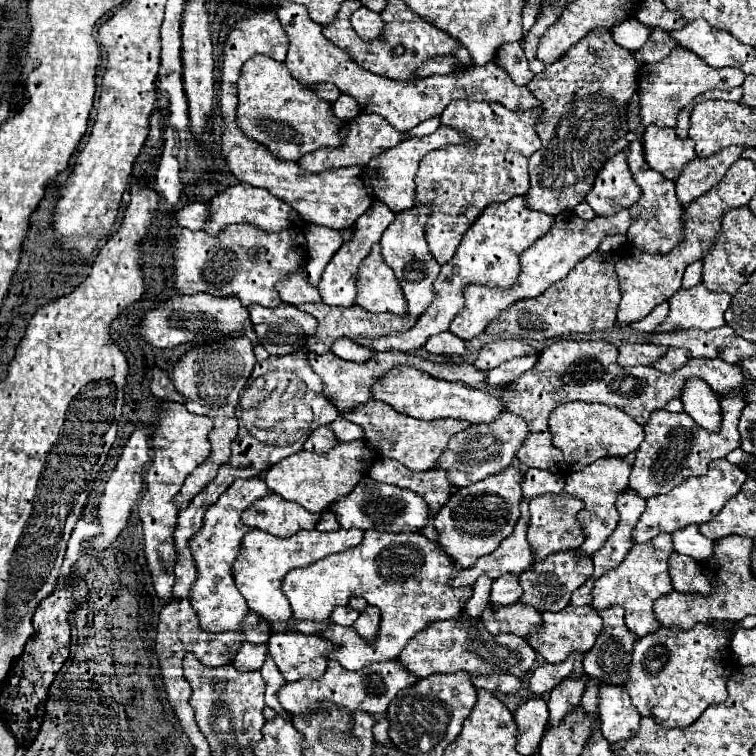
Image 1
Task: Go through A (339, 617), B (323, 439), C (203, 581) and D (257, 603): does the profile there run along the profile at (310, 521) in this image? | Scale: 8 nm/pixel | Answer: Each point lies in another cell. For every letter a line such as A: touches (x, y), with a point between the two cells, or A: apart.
A: apart
B: apart
C: touches (248, 507)
D: touches (282, 537)

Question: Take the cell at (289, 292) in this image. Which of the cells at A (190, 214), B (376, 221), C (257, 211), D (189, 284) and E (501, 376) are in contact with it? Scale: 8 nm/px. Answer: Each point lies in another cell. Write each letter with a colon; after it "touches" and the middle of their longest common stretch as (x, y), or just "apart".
A: apart
B: touches (318, 293)
C: apart
D: touches (283, 279)
E: apart

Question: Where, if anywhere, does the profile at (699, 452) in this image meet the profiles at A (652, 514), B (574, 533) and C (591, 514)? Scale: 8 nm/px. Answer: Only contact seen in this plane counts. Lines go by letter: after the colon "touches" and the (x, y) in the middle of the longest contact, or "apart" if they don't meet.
A: touches (688, 478)
B: apart
C: touches (628, 476)

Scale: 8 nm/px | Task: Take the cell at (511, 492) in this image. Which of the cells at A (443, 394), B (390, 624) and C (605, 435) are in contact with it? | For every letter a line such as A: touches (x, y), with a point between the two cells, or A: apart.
A: apart
B: touches (449, 557)
C: apart

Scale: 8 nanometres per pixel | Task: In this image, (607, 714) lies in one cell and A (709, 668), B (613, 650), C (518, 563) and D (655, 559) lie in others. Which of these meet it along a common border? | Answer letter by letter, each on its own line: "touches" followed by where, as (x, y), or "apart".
A: touches (631, 701)
B: touches (611, 683)
C: apart
D: apart

